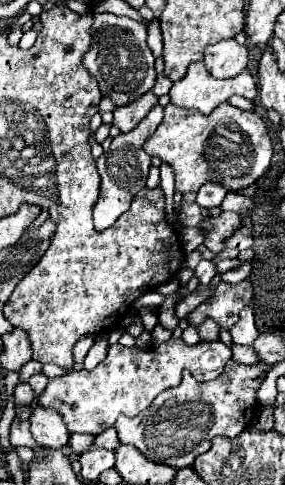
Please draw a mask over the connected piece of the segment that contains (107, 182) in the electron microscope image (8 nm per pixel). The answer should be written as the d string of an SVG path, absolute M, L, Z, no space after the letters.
M155 104L155 108L151 108L151 114L147 114L137 124L137 128L113 138L111 148L97 158L97 170L101 174L101 194L93 208L93 222L95 222L97 230L105 230L105 228L113 226L113 222L129 208L133 196L145 186L149 166L151 166L151 156L141 146L155 132L155 128L159 126L161 120L163 120L163 108L161 108L161 104Z

